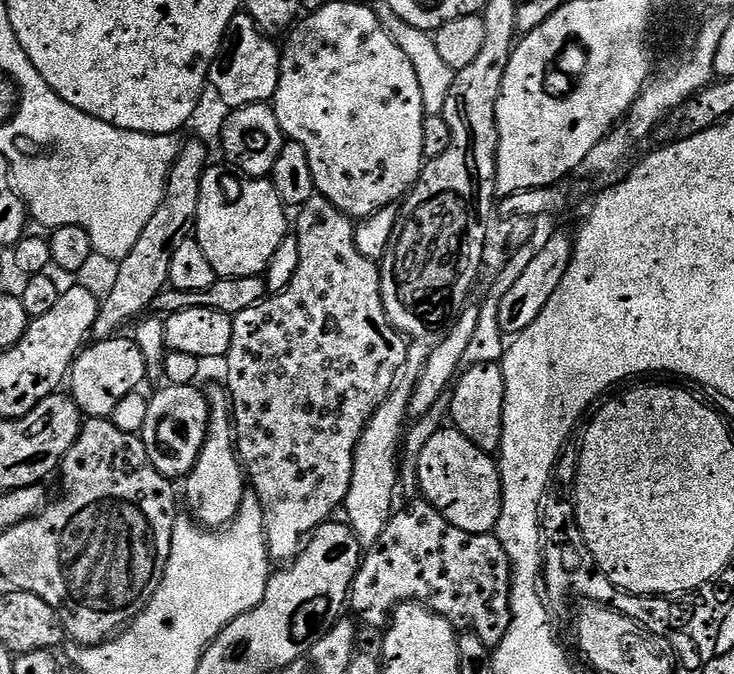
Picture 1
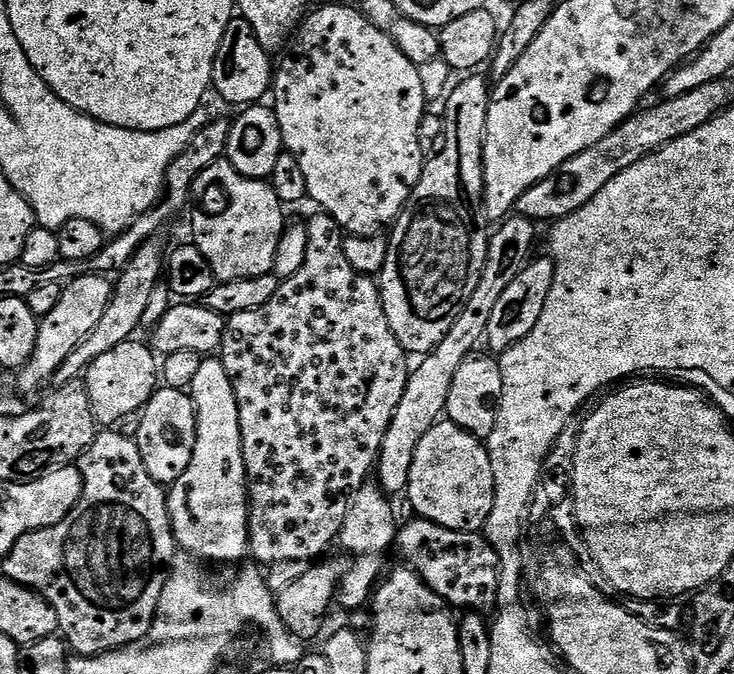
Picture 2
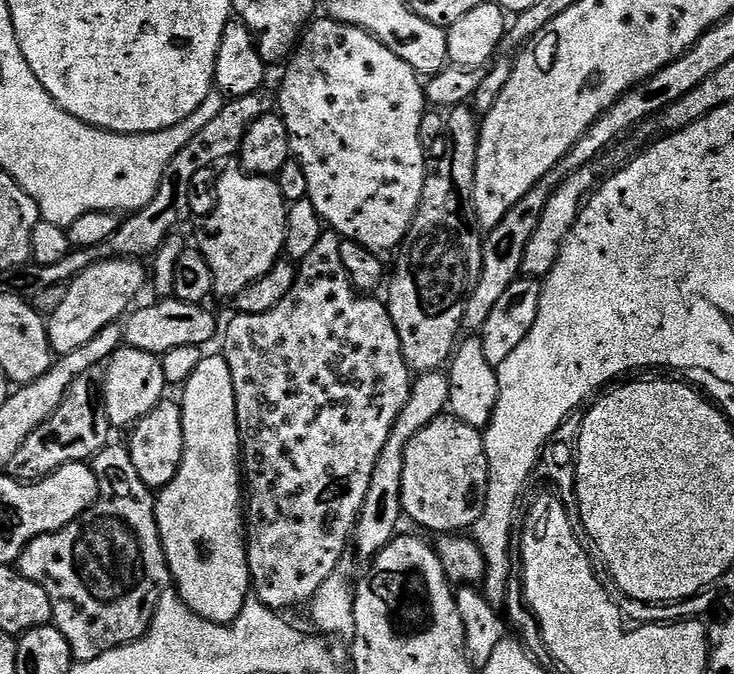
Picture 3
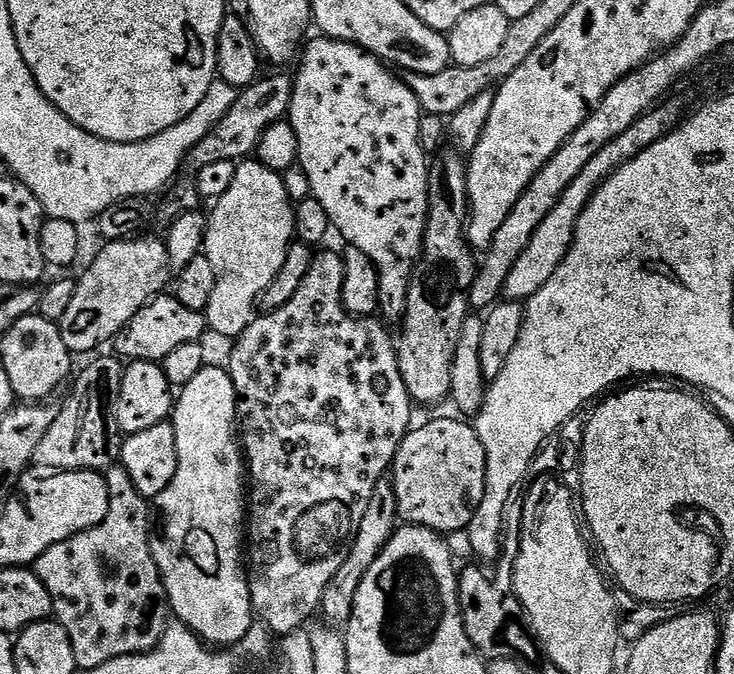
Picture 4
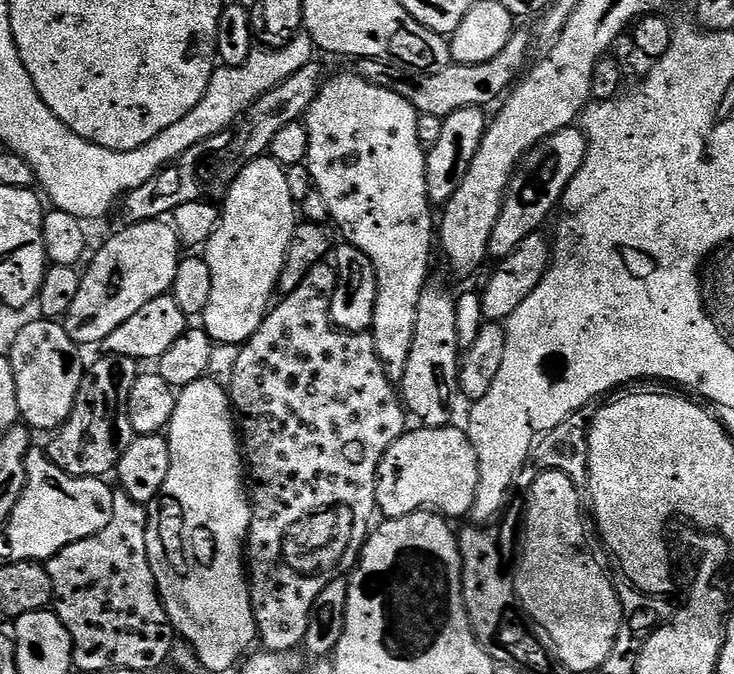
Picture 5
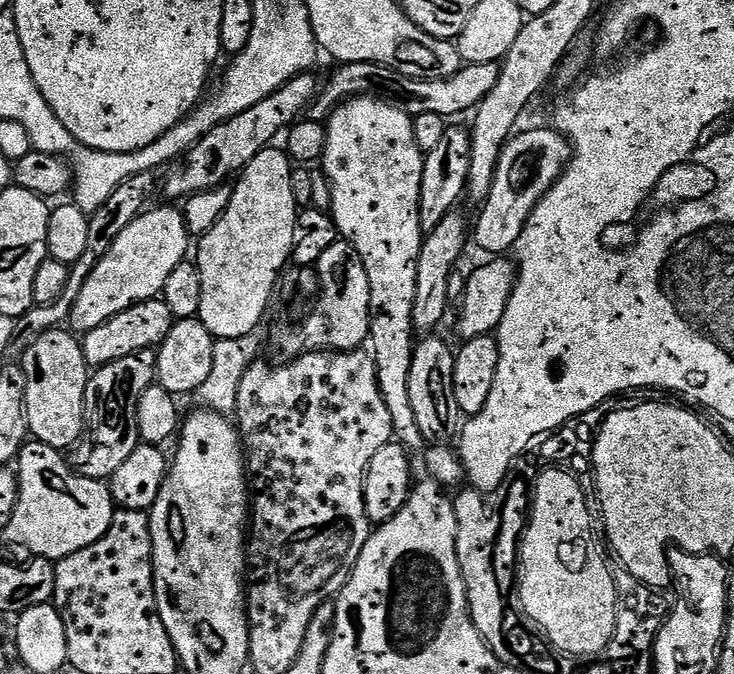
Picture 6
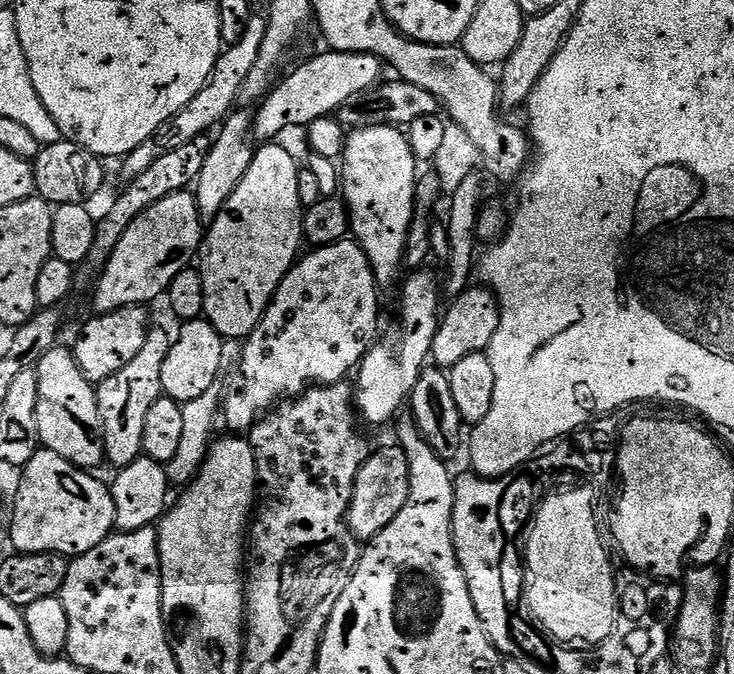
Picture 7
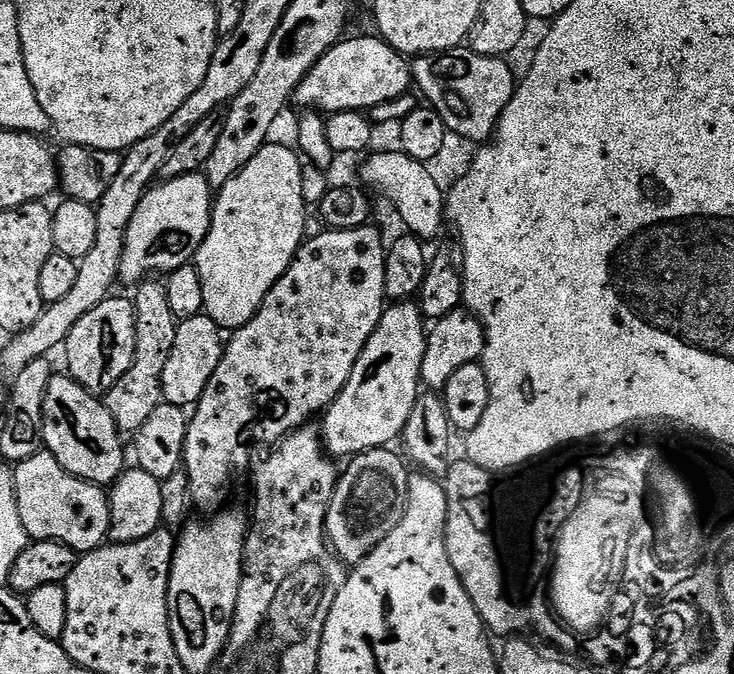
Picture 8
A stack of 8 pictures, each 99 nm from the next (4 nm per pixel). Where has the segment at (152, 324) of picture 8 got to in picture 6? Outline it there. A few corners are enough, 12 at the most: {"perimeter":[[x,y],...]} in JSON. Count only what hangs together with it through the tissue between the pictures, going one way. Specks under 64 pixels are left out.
{"perimeter":[[156,352],[118,358],[89,375],[86,436],[73,472],[111,481],[141,444],[138,398]]}

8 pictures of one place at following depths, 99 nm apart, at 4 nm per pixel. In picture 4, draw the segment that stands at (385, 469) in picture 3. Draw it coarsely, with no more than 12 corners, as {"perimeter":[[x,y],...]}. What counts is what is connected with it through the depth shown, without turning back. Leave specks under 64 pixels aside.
{"perimeter":[[391,479],[370,494],[346,562],[330,578],[319,615],[347,625],[366,570],[399,520]]}

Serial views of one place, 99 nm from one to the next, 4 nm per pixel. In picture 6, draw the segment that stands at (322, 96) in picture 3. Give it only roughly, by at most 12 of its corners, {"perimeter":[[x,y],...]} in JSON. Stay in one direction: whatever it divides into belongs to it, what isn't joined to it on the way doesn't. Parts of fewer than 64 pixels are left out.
{"perimeter":[[354,96],[324,129],[330,215],[370,278],[370,355],[405,449],[424,157]]}

